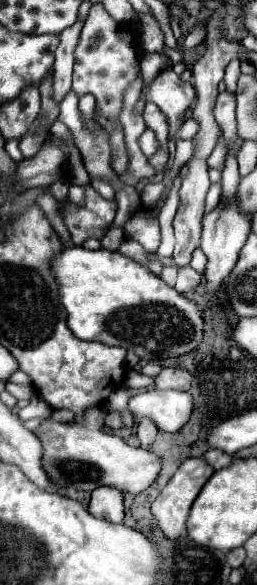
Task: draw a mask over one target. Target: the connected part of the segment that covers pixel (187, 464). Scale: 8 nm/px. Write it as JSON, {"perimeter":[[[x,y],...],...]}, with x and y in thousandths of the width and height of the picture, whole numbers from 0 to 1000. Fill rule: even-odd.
{"perimeter":[[[735,781],[704,791],[704,798],[689,802],[689,809],[665,815],[665,822],[634,832],[626,846],[595,856],[588,863],[588,877],[603,880],[611,887],[611,897],[619,904],[658,918],[658,921],[696,921],[712,911],[720,911],[720,891],[735,884],[735,870],[759,856],[759,850],[774,846],[774,839],[790,836],[790,829],[805,826],[805,819],[829,812],[829,802],[821,795],[798,791],[798,785],[782,781]]]}

